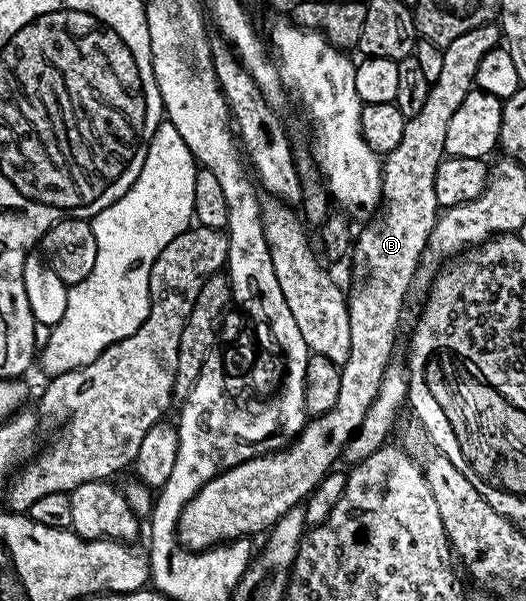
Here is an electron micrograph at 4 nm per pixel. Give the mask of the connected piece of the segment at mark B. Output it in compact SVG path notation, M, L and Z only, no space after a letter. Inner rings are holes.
M492 21L485 25L477 25L477 29L469 29L443 50L442 70L437 81L431 83L429 97L425 97L425 105L421 110L408 119L405 133L393 149L383 159L383 198L377 214L363 232L356 234L353 239L353 260L359 266L359 280L351 287L351 292L345 295L349 309L349 357L340 366L341 389L337 392L337 401L329 413L308 418L303 424L303 430L287 444L286 447L265 455L258 455L236 467L222 471L213 481L209 481L185 505L181 511L177 533L179 543L188 551L208 551L219 543L229 543L232 539L255 537L255 534L266 532L289 509L300 506L310 495L313 488L327 476L327 472L336 466L335 461L344 452L352 436L358 431L361 421L369 405L377 395L377 389L383 380L383 373L392 362L391 353L395 349L395 330L399 327L399 318L403 315L403 298L407 290L412 290L415 282L415 270L423 256L425 245L429 241L429 233L433 233L435 220L441 214L437 201L437 193L433 190L433 177L437 173L437 165L445 158L445 133L449 130L449 121L453 113L461 109L461 101L475 87L477 65L485 53L500 46L501 28L498 22Z

